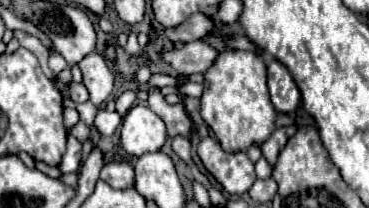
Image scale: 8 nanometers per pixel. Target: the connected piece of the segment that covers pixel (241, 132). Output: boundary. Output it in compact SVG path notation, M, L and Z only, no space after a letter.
M223 51L223 53L219 53L213 67L205 73L203 87L205 87L205 91L201 97L201 117L213 131L215 139L221 143L223 151L239 153L239 151L247 151L251 145L261 147L263 141L267 141L267 137L271 137L271 133L275 131L277 111L269 99L267 69L265 69L265 61L261 55L251 53L251 51Z

